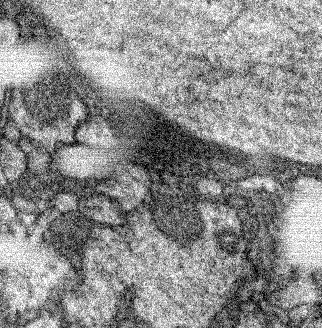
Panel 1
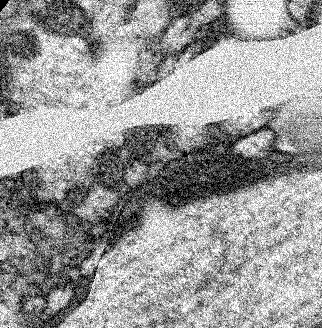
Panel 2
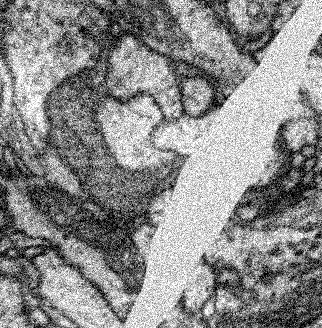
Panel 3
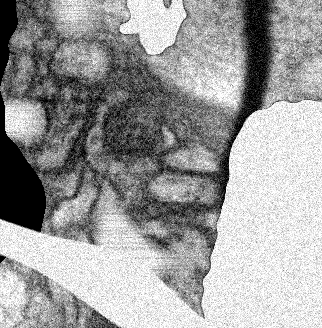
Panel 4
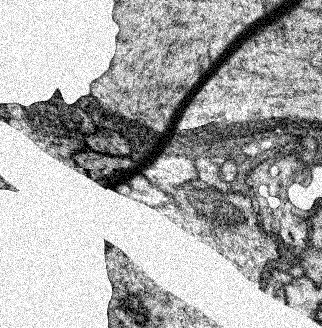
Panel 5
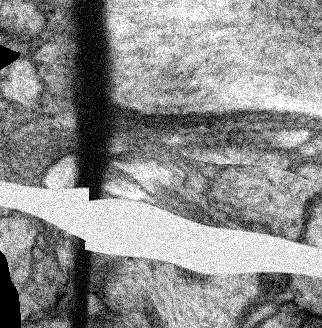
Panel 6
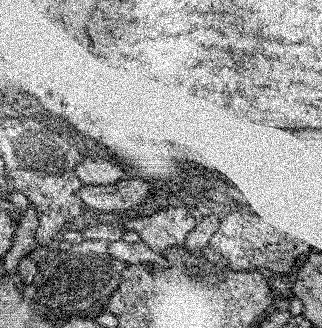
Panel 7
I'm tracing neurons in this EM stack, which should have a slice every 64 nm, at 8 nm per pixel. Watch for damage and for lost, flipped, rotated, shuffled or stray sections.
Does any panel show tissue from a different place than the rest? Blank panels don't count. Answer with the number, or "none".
3

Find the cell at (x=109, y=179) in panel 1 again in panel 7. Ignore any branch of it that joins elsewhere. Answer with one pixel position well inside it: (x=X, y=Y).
(x=167, y=227)

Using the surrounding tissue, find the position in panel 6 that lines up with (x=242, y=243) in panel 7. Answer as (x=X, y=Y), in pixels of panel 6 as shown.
(x=245, y=193)

